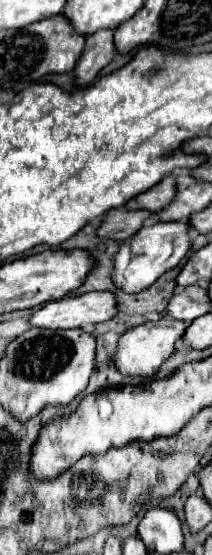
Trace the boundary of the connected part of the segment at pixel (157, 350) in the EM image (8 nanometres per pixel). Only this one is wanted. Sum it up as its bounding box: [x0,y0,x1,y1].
[112,317,188,377]

